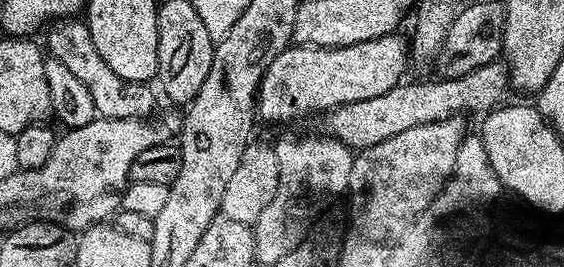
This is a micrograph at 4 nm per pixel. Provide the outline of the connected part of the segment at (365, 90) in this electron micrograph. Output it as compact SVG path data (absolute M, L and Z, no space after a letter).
M399 33L357 41L357 45L344 47L286 47L273 57L273 65L265 69L257 96L258 118L268 119L271 123L287 123L297 115L307 115L310 111L325 113L332 107L381 97L381 93L389 93L389 89L399 86L407 63L409 43Z

